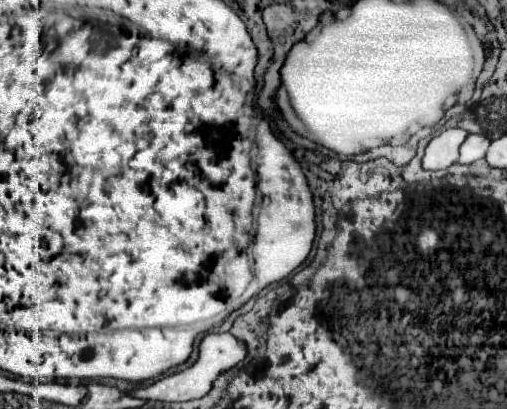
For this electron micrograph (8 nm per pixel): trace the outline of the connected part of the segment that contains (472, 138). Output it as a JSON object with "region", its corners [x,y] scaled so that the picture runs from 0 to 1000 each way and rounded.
{"region":[[[931,325],[919,335],[919,345],[907,355],[907,384],[903,399],[907,403],[927,403],[939,389],[951,389],[959,379],[959,359],[966,355],[966,340],[943,325]]]}

